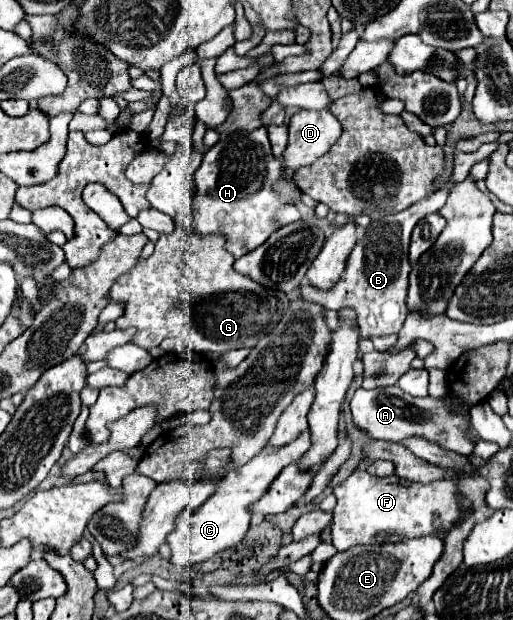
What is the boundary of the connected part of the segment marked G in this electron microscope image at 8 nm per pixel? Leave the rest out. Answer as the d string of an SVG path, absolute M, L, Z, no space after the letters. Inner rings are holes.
M193 217L194 229L189 229L185 225L175 225L173 233L163 233L155 245L155 253L149 257L149 259L143 259L135 269L131 269L131 273L125 273L123 277L117 279L117 283L111 287L109 291L109 301L113 303L123 303L125 305L125 313L121 315L115 321L117 329L127 329L127 327L137 327L137 337L133 339L139 347L143 349L151 349L151 347L157 347L165 337L179 337L183 339L183 343L195 351L195 353L225 353L229 349L239 349L239 347L255 347L259 343L261 337L265 337L267 333L271 333L271 329L275 329L275 325L281 321L283 313L287 311L287 305L289 305L289 299L285 293L277 293L277 291L271 291L271 289L265 289L261 287L259 283L251 281L249 277L237 273L233 269L233 255L227 253L223 249L223 237L203 237L203 235L197 235L197 227L195 227L195 217Z

